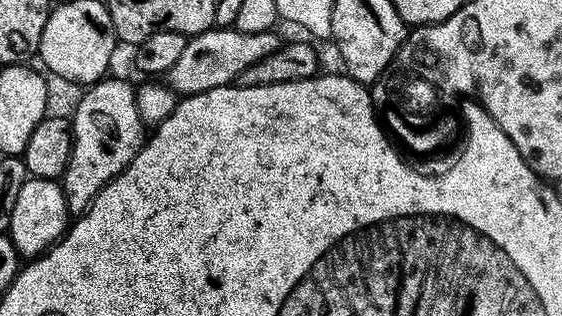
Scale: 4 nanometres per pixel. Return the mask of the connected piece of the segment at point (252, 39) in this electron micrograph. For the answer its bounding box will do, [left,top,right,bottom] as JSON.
[168,27,280,97]

